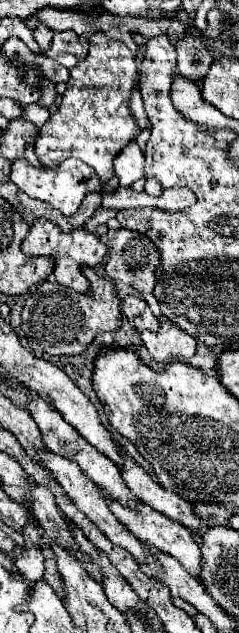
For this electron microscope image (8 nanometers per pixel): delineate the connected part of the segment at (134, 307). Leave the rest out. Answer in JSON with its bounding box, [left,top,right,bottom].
[122,295,146,323]

